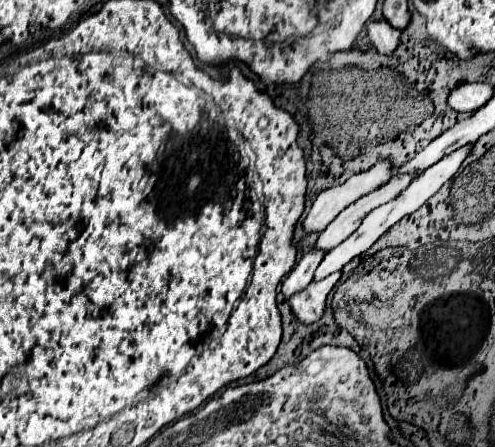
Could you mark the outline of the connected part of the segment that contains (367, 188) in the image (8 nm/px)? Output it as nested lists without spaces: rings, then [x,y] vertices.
[[[381,159],[373,167],[349,177],[345,183],[333,185],[329,189],[321,191],[303,221],[303,231],[305,233],[321,233],[347,205],[351,205],[359,197],[389,183],[393,169],[395,167],[393,167],[391,159]]]

